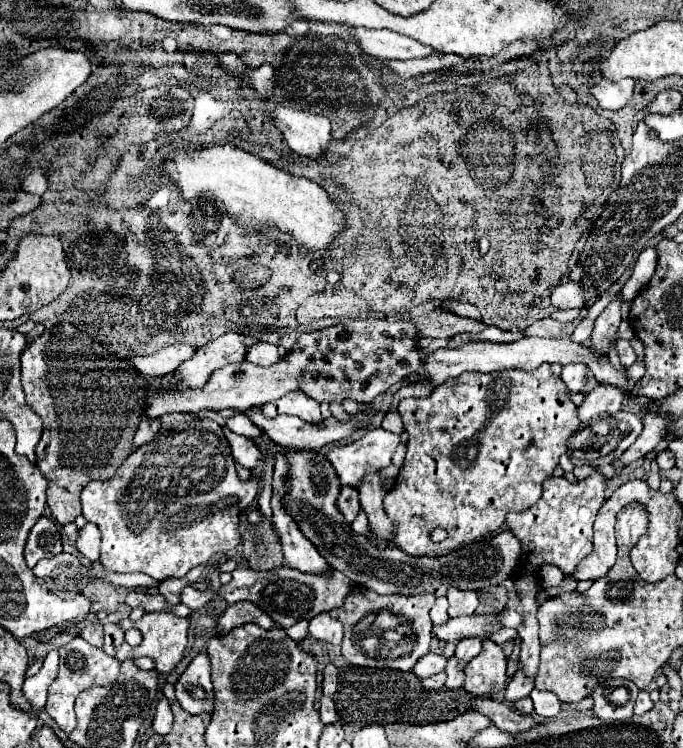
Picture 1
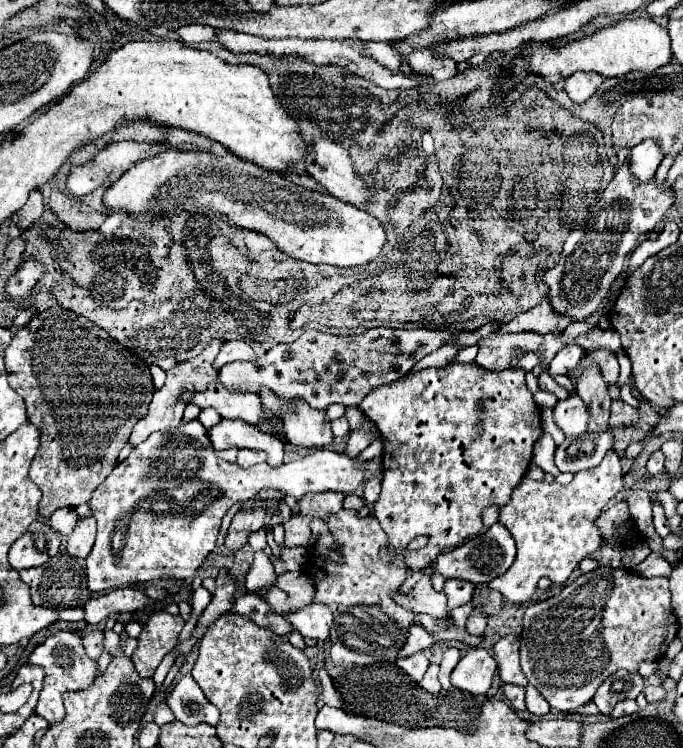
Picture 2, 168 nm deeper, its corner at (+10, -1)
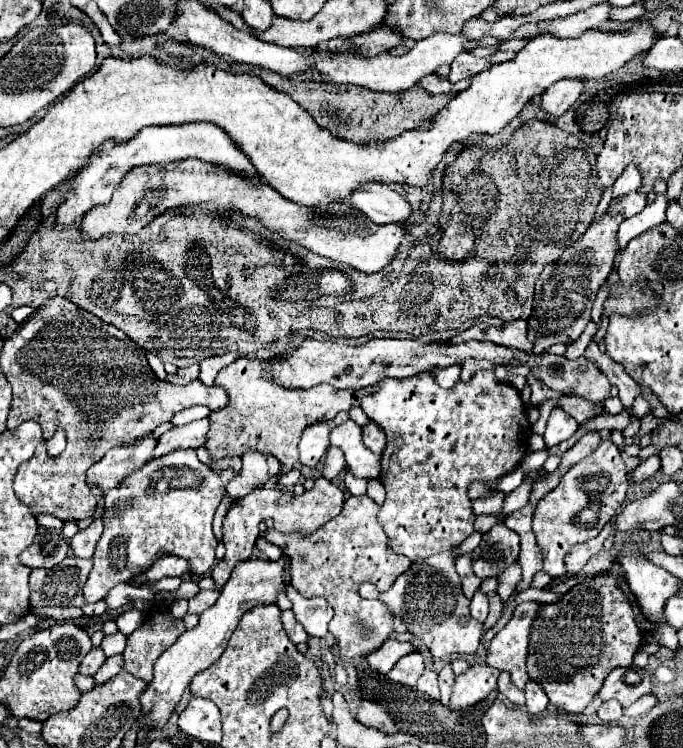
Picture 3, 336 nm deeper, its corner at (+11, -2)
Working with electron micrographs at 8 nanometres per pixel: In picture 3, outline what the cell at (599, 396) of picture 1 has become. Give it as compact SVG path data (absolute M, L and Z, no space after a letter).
M554 408L544 432L546 446L554 446L554 444L560 444L562 440L568 440L576 430L578 430L578 422L562 408Z

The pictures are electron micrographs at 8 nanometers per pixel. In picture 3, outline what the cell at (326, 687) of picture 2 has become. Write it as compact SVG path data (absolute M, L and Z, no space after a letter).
M360 700L356 716L366 726L372 726L372 728L378 728L378 730L384 730L384 732L396 732L398 730L394 726L394 722L392 722L392 716L384 708L380 708L378 704L374 704L374 702Z

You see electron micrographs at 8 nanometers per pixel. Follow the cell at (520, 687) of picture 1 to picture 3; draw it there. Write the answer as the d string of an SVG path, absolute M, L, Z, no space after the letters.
M522 602L516 606L512 620L494 636L488 646L486 664L498 670L510 672L514 684L524 688L528 682L526 674L526 654L528 654L528 634L532 620L536 618L540 604Z

